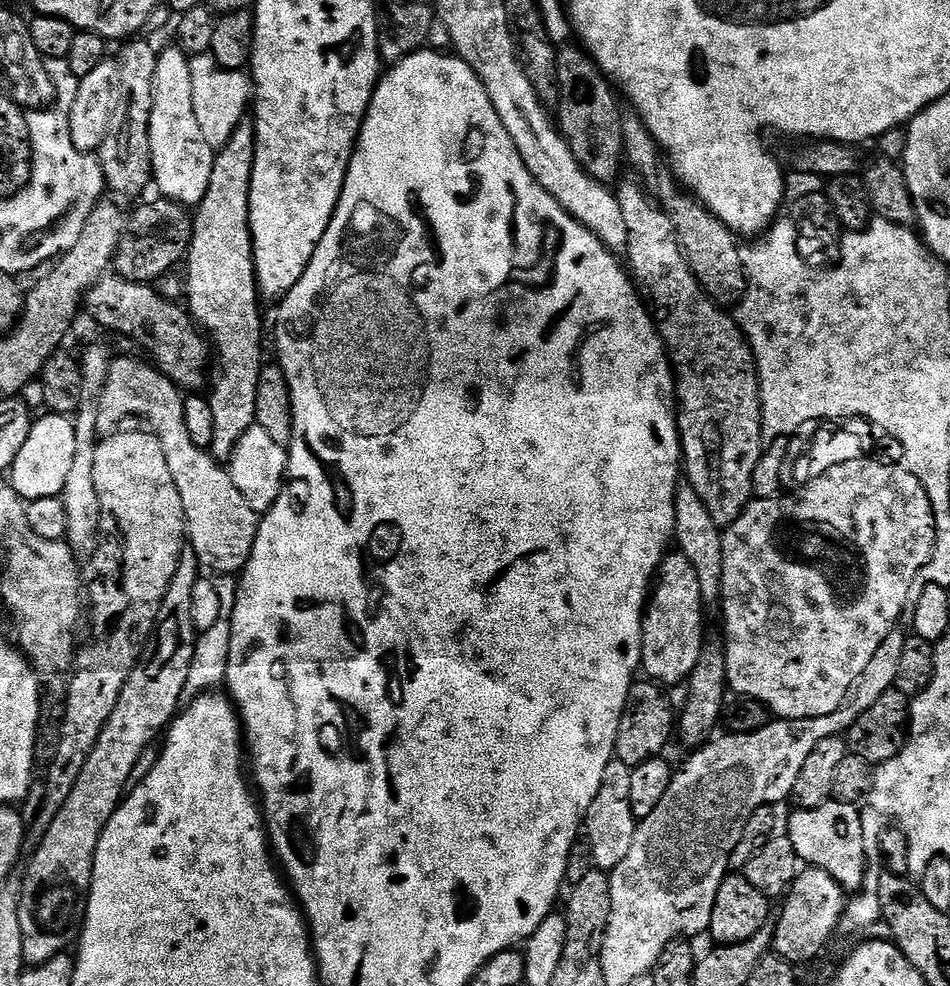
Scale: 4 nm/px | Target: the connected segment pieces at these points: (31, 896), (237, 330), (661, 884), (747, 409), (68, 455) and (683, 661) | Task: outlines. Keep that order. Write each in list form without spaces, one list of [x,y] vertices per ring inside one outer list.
[[[185,550],[180,555],[178,570],[174,570],[174,578],[160,604],[160,619],[154,629],[150,647],[145,651],[139,665],[130,674],[126,686],[122,686],[122,694],[118,694],[118,706],[114,706],[114,714],[110,714],[110,722],[106,722],[90,758],[86,758],[86,766],[82,766],[82,774],[78,774],[78,783],[74,785],[74,790],[70,790],[70,798],[62,802],[62,810],[54,814],[50,826],[43,829],[41,836],[44,837],[41,838],[40,845],[37,846],[36,853],[33,854],[24,876],[22,875],[18,918],[22,922],[24,959],[33,965],[45,964],[50,958],[67,953],[68,947],[71,944],[73,947],[79,941],[84,927],[84,915],[88,912],[88,895],[92,889],[94,858],[98,850],[98,842],[110,818],[116,813],[121,800],[129,791],[130,776],[138,763],[138,758],[147,747],[155,745],[161,739],[162,733],[178,715],[178,709],[184,700],[186,678],[190,674],[190,662],[194,662],[198,633],[194,626],[192,607],[194,606],[194,586],[201,578],[200,560],[191,550]]]
[[[246,118],[230,134],[230,142],[215,153],[210,186],[206,186],[202,202],[194,208],[192,241],[186,257],[186,307],[214,349],[216,381],[210,395],[214,422],[210,451],[221,462],[232,459],[242,434],[255,425],[258,378],[266,363],[264,328],[260,325],[262,296],[256,283],[250,230],[250,182],[255,157],[256,121]]]
[[[891,632],[886,642],[882,642],[878,654],[870,658],[870,666],[866,666],[862,678],[858,678],[848,699],[841,708],[834,710],[834,714],[809,720],[776,718],[757,732],[717,735],[691,753],[692,757],[685,762],[684,769],[673,775],[664,800],[637,823],[630,854],[626,854],[626,859],[610,873],[610,918],[604,935],[608,944],[640,944],[640,952],[664,952],[672,940],[693,938],[699,932],[708,932],[718,886],[722,886],[725,876],[729,875],[728,859],[742,838],[742,830],[746,830],[746,822],[750,822],[754,810],[780,806],[783,800],[787,801],[814,746],[818,746],[822,738],[844,736],[848,727],[895,685],[906,639],[902,632]]]
[[[621,183],[615,189],[618,206],[622,206],[622,215],[626,221],[626,257],[629,260],[627,263],[630,265],[630,275],[643,299],[650,305],[656,330],[664,341],[676,378],[682,468],[686,473],[686,482],[696,491],[698,498],[702,498],[706,510],[710,510],[710,518],[714,518],[716,525],[723,530],[729,528],[752,503],[754,466],[758,466],[760,455],[766,447],[756,356],[752,353],[752,345],[744,337],[743,328],[733,317],[731,320],[724,313],[727,311],[704,291],[698,278],[692,273],[692,267],[688,265],[674,226],[670,226],[670,218],[664,213],[664,209],[653,197],[652,200],[648,197],[651,195],[643,183],[635,183]]]
[[[45,415],[33,423],[30,438],[26,438],[26,446],[22,446],[22,451],[18,458],[14,458],[10,469],[12,488],[25,502],[59,497],[66,486],[66,477],[74,466],[77,434],[75,423],[67,415]]]
[[[678,550],[669,551],[659,566],[654,591],[644,617],[640,663],[643,675],[648,675],[645,677],[649,681],[661,686],[683,685],[687,681],[688,675],[694,670],[694,662],[698,662],[698,654],[702,654],[706,643],[704,611],[706,605],[700,593],[698,574],[694,574],[690,558],[686,558]]]

